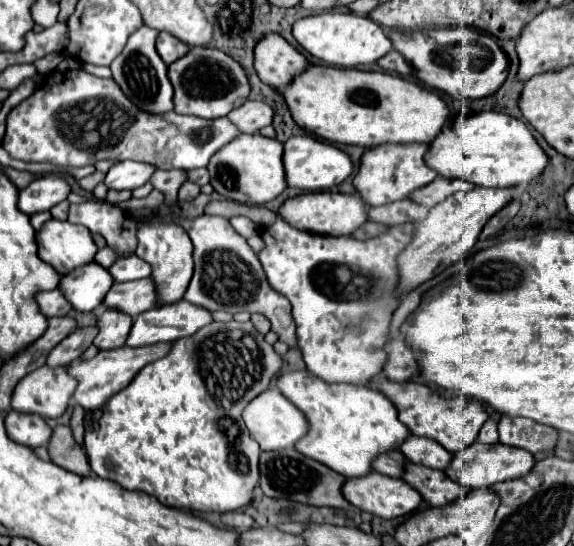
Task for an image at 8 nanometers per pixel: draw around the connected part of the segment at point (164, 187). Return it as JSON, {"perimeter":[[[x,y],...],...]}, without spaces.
{"perimeter":[[[156,171],[150,179],[150,183],[154,185],[154,189],[158,189],[160,193],[164,193],[166,197],[166,205],[174,205],[176,203],[176,193],[182,187],[182,183],[186,181],[186,171]]]}

